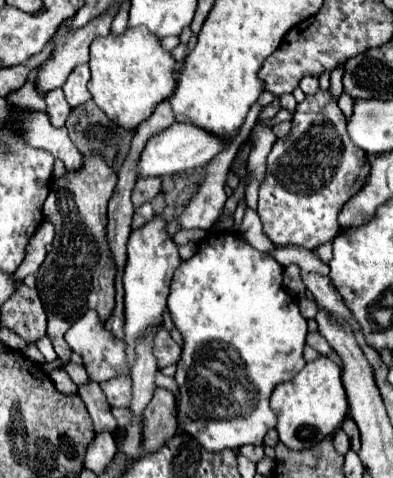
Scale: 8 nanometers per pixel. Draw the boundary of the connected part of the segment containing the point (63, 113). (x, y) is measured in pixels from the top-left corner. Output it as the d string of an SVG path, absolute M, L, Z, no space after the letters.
M62 88L50 90L44 98L46 98L46 104L48 104L48 116L50 116L52 124L54 126L64 126L64 120L66 120L68 112L70 112L70 106L68 106L68 102L64 98Z

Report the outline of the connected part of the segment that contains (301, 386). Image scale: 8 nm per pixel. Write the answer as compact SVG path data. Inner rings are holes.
M320 356L314 362L308 362L294 380L278 384L272 392L270 404L278 412L276 430L280 442L290 450L310 450L340 428L346 418L348 402L342 386L342 368L328 356Z

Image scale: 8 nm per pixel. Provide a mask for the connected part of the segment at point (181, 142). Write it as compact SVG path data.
M174 122L168 128L160 130L158 134L154 134L138 160L138 176L148 178L148 176L166 176L166 174L180 174L180 172L190 172L196 168L204 168L218 152L222 152L226 148L224 142L216 140L216 136L208 136L208 132L200 132L200 128L196 128L194 124L188 122Z

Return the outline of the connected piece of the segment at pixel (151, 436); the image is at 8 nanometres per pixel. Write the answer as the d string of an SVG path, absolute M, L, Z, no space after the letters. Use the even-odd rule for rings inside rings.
M156 388L150 404L144 410L144 448L146 452L154 452L164 444L164 440L172 438L178 432L176 422L176 400L174 394L166 388Z

